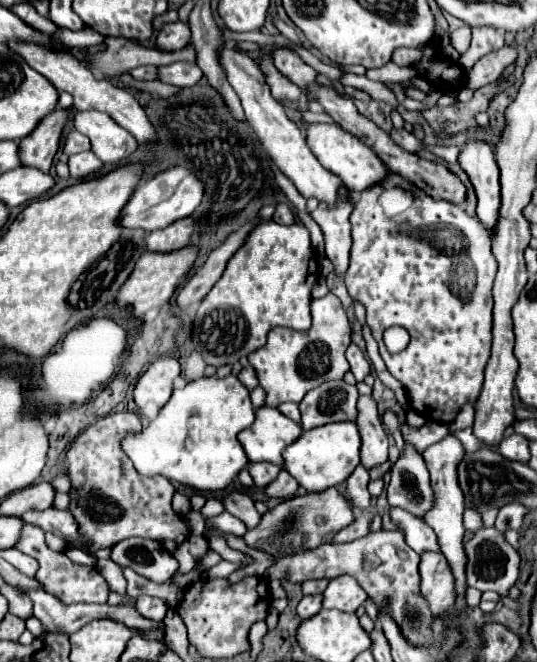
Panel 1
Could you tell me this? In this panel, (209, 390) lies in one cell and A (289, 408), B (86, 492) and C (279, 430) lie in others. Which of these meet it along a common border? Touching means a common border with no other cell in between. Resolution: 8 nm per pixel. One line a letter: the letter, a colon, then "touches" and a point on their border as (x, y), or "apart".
A: apart
B: touches (133, 464)
C: touches (239, 440)

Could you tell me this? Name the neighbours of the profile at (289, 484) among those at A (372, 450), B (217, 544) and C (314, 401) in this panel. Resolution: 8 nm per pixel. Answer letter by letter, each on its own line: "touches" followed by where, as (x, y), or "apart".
A: apart
B: apart
C: apart

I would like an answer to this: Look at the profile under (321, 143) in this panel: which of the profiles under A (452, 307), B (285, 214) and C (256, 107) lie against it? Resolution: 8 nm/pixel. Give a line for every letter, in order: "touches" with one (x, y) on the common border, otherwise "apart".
A: touches (369, 187)
B: apart
C: touches (318, 159)

